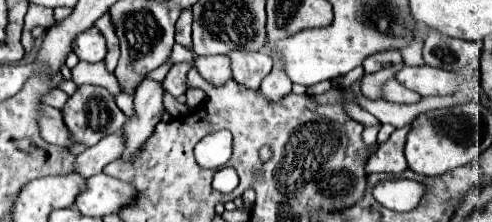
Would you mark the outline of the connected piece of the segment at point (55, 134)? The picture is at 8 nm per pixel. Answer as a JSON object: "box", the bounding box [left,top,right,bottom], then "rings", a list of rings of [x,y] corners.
{"box":[39,106,75,148],"rings":[[[43,106],[41,116],[39,116],[39,126],[41,126],[41,136],[49,144],[57,144],[63,148],[75,148],[75,142],[69,142],[69,134],[65,130],[65,122],[61,118],[61,110]]]}

